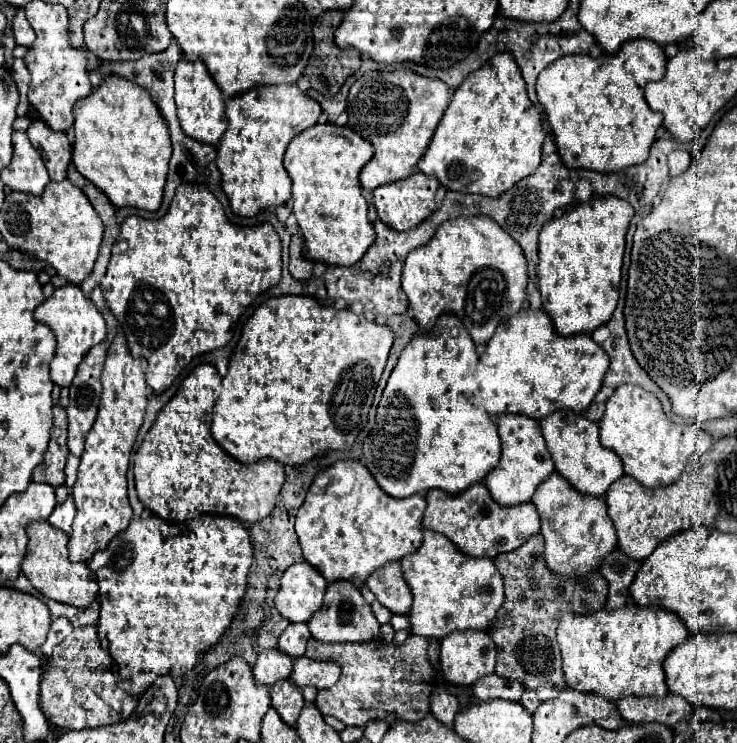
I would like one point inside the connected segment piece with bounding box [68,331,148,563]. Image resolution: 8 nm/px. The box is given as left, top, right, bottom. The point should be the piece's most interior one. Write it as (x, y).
(102, 510)

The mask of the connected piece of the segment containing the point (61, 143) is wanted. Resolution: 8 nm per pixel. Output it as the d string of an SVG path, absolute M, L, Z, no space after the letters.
M34 121L28 127L28 137L30 143L38 149L42 155L46 169L50 173L52 181L62 181L66 179L66 169L70 165L70 141L66 133L62 131L52 131L44 121Z

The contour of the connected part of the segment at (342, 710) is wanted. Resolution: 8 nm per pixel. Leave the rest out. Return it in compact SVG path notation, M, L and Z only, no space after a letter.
M410 635L402 645L396 643L384 643L380 639L368 641L368 643L320 643L316 639L310 639L306 647L306 657L314 661L334 661L340 665L342 675L338 683L332 689L318 691L316 697L316 707L322 715L334 715L346 725L352 727L366 727L368 721L374 719L386 719L396 713L396 721L408 721L416 723L422 721L428 711L430 711L430 695L434 691L434 681L436 681L436 669L428 661L428 639L420 635Z

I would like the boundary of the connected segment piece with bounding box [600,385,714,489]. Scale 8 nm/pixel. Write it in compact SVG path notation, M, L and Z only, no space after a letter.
M636 385L616 387L612 397L606 401L606 411L600 421L600 443L612 449L624 465L624 473L634 477L644 487L666 487L674 483L690 455L702 455L712 447L712 437L698 425L680 425L668 421L660 401Z

